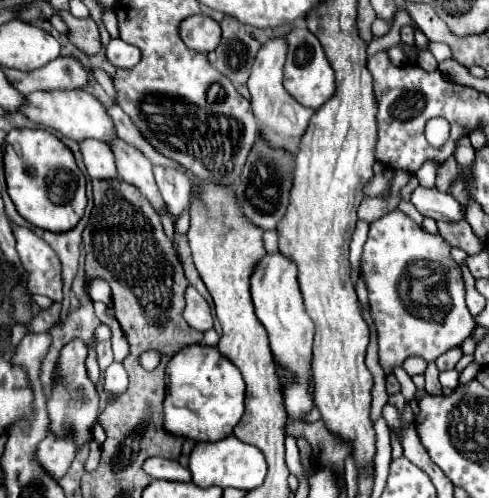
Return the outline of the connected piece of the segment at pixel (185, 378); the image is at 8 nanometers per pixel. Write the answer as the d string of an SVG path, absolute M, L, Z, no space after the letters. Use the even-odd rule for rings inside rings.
M194 344L182 348L166 366L166 400L164 400L164 430L168 434L194 440L194 442L218 442L232 434L232 428L240 422L244 414L244 380L240 370L224 358L218 348L210 348L204 344Z

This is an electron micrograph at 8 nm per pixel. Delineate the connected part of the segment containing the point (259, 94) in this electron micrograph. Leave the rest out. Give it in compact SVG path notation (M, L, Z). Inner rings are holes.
M274 38L266 42L252 66L252 74L248 78L248 90L250 90L250 106L258 124L258 140L264 142L272 150L284 150L292 156L296 156L296 150L300 146L300 140L304 132L308 130L310 118L314 116L316 110L300 106L282 86L282 66L286 60L286 40L284 38Z

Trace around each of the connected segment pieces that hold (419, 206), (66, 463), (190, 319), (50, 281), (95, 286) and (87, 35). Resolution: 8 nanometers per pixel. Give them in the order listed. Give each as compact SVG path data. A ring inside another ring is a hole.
M418 186L412 192L412 204L416 206L416 210L422 216L434 218L436 222L440 222L440 220L456 222L456 220L466 218L466 212L460 206L460 202L456 202L452 198L452 194L442 194L438 190L426 190L426 188Z
M66 432L62 438L50 434L38 444L38 450L36 450L38 462L56 480L60 480L66 474L66 470L70 468L74 460L74 454L76 454L76 442L74 442L72 432Z
M188 286L188 290L186 290L186 310L184 310L184 318L198 332L206 332L206 330L212 330L214 328L214 320L212 320L212 314L210 314L210 306L196 292L194 286Z
M14 226L16 250L20 254L22 266L30 272L28 288L32 294L44 294L52 300L62 300L62 278L60 262L54 250L38 238L30 228Z
M92 278L88 284L88 294L90 298L96 302L104 302L104 304L112 304L112 294L110 294L110 286L104 278Z
M60 12L64 22L70 26L70 40L82 50L82 52L100 52L102 42L100 42L100 32L98 26L92 18L78 20L68 12Z

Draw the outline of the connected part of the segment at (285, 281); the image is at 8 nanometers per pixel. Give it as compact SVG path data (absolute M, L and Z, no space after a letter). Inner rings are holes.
M280 252L266 254L258 262L250 280L252 280L252 302L256 308L256 318L262 322L262 326L268 332L274 362L278 366L284 366L284 370L288 370L288 386L284 386L288 416L292 420L304 422L304 416L308 416L314 408L314 398L308 392L310 376L312 376L310 366L312 366L314 324L304 312L302 294L296 280L296 266Z

